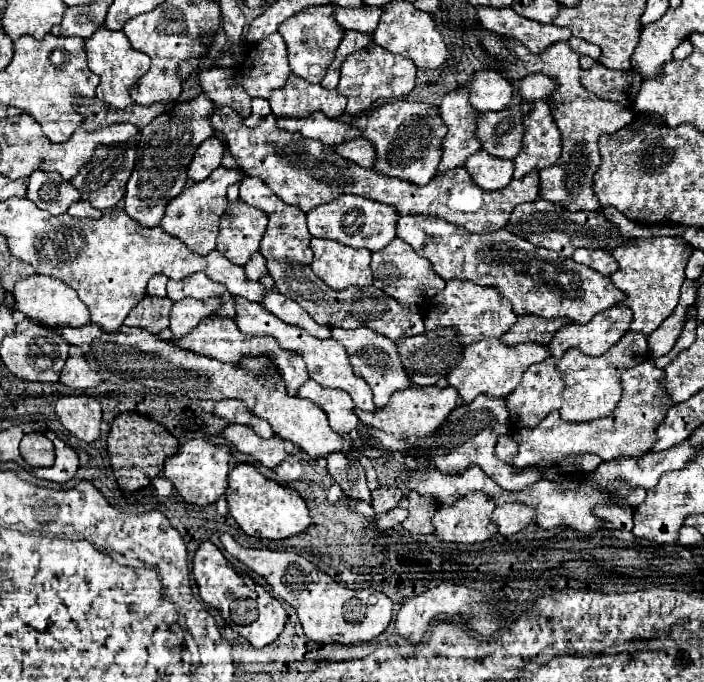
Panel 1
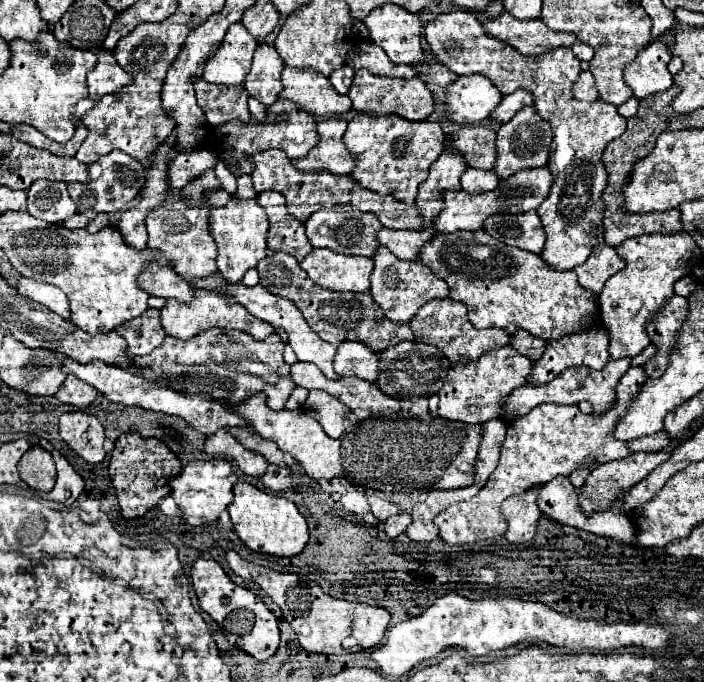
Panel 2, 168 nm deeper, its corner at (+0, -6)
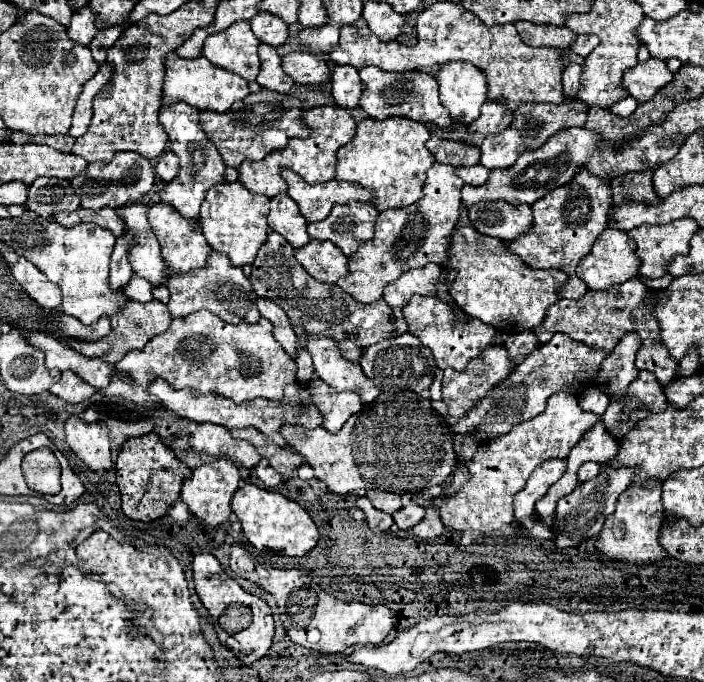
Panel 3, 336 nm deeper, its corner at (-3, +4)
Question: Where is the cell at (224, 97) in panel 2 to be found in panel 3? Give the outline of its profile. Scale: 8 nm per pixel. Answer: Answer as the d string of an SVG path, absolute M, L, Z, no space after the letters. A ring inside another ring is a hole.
M169 52L165 56L165 82L163 82L161 106L171 106L171 100L173 100L173 102L185 102L197 110L227 112L235 100L243 100L247 94L249 94L249 88L243 78L211 64L205 56L181 58L175 52Z

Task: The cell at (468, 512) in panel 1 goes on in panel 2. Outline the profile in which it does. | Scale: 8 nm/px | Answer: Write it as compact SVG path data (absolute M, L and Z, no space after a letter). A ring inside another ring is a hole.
M642 366L630 368L618 382L616 394L618 402L602 418L586 416L578 406L554 406L542 404L530 410L530 414L508 424L506 440L500 450L500 462L490 474L486 486L470 500L454 502L444 512L440 512L434 522L440 528L440 538L446 544L468 544L476 540L498 538L506 532L506 522L500 516L500 504L512 494L522 494L536 484L544 484L554 476L570 476L578 468L594 468L610 460L622 460L632 456L628 442L614 438L614 430L626 410L632 406L640 388L648 380L648 374Z

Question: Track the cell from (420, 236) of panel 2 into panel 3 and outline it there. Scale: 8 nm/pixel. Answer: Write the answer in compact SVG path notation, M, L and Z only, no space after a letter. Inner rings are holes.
M433 164L427 172L427 180L423 184L423 198L417 204L411 204L409 208L399 208L399 210L389 210L389 212L381 212L377 216L377 224L375 224L375 238L361 244L361 248L349 256L349 274L345 278L341 278L337 282L337 286L341 286L349 296L353 296L357 302L361 304L373 304L377 300L383 298L383 288L397 280L397 276L401 276L407 270L413 268L423 268L429 262L445 266L449 256L449 246L451 246L451 236L453 236L453 228L457 226L459 220L459 208L461 208L461 188L463 188L463 180L457 176L457 168L449 168L449 164Z

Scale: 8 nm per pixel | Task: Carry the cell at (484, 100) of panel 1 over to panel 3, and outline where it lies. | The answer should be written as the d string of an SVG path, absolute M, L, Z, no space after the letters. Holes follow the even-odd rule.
M447 62L437 66L439 100L449 110L455 122L471 124L477 120L483 102L487 100L485 74L469 62Z

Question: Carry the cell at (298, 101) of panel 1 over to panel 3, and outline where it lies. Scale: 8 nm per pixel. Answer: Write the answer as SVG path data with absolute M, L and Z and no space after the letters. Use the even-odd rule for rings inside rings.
M289 52L283 58L283 70L293 78L295 84L317 86L329 80L329 66L325 56L315 52Z

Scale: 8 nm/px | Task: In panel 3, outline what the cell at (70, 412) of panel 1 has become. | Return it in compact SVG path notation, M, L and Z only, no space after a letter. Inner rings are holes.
M69 418L65 424L65 440L89 470L105 472L113 466L107 426L103 422L87 424L79 418Z

